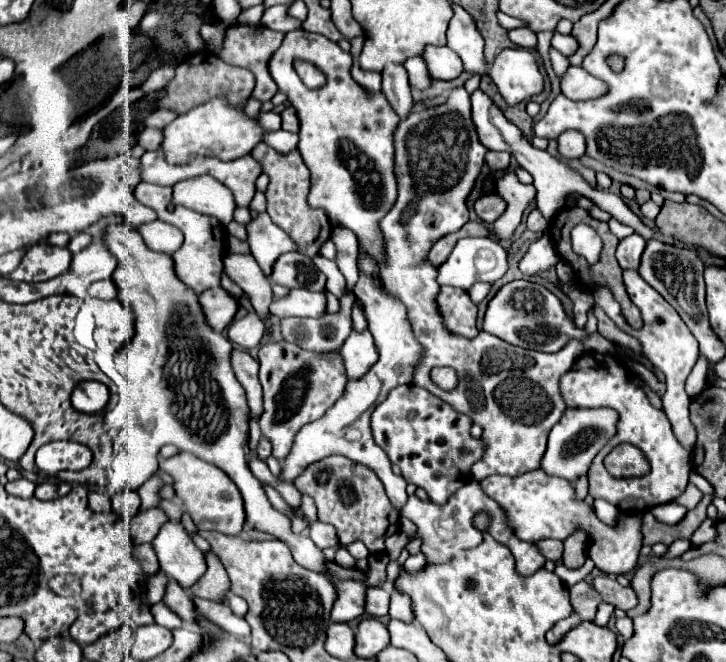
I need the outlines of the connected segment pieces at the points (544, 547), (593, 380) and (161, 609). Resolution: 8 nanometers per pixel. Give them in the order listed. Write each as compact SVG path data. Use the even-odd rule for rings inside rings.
M538 540L536 542L538 550L542 552L542 556L546 560L552 560L552 562L558 562L562 558L562 542L560 540Z
M608 358L610 366L596 364L584 368L582 364L574 364L562 378L560 378L560 394L568 408L612 408L618 412L616 436L600 450L594 458L592 468L588 470L588 494L598 500L606 500L620 508L624 514L642 514L658 504L666 504L676 500L688 484L688 474L692 468L692 454L686 452L672 432L672 424L668 422L666 414L654 408L636 382L630 380L626 366L618 358ZM620 442L630 442L640 448L650 464L650 472L644 476L634 478L614 478L602 464L604 456L618 446Z
M164 602L152 604L152 606L150 606L150 612L152 612L154 620L156 620L160 626L168 628L168 630L176 630L176 628L182 626L182 620L180 620L180 618L178 618L170 608L166 608Z

